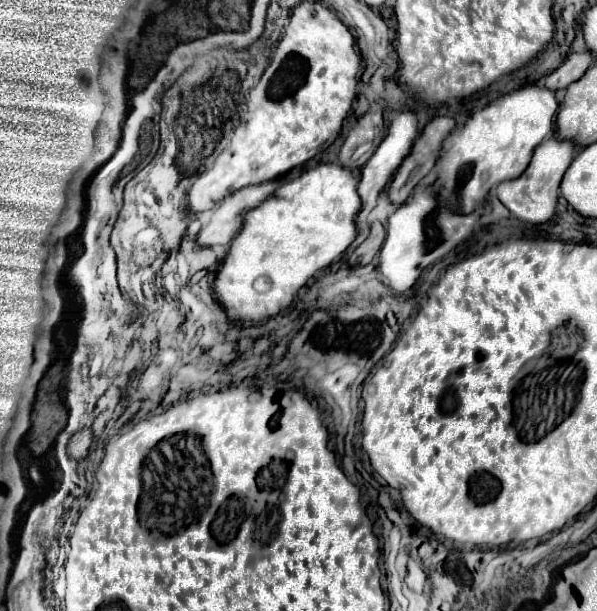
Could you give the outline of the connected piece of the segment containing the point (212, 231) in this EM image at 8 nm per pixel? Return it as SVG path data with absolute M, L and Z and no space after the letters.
M266 182L260 186L246 186L244 190L236 190L228 198L224 198L212 212L208 224L196 236L196 244L200 248L226 246L232 242L236 230L240 230L240 222L252 206L264 202L272 190L276 190L276 182Z

